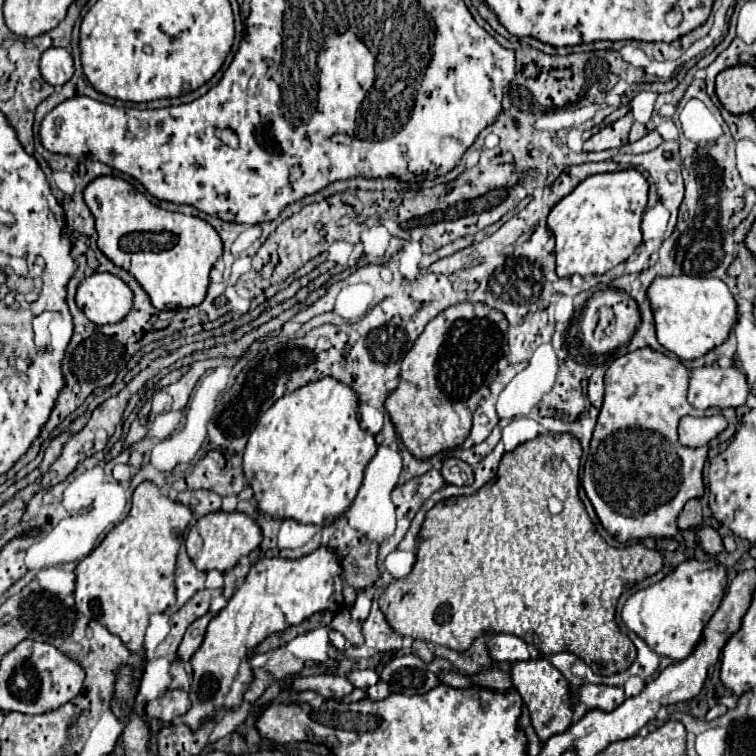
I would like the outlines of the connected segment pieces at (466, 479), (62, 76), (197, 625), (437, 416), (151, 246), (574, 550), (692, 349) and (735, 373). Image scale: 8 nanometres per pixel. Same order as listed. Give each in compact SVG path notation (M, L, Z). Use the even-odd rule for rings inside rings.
M451 457L451 459L443 461L441 475L451 485L471 485L473 483L473 469L471 469L471 465L461 461L461 459L457 459L457 457Z
M51 47L41 55L41 75L43 79L57 87L65 85L73 77L73 57L67 49Z
M209 611L209 613L205 613L203 617L199 617L197 621L193 621L193 623L187 627L187 633L185 633L185 637L183 637L181 645L179 645L179 651L177 651L179 659L183 659L183 661L189 661L189 659L191 659L191 655L193 655L193 653L199 649L199 645L203 643L207 625L209 625L209 621L211 621L215 615L217 615L217 611Z
M481 303L453 305L425 327L401 363L397 389L385 401L397 437L415 459L429 459L469 437L471 417L483 399L479 389L505 351L507 319Z
M97 177L83 195L95 217L99 249L143 285L157 309L195 307L205 299L209 273L223 255L223 241L213 225L199 217L171 213L153 205L119 177Z
M549 433L539 435L537 439L531 439L531 441L523 443L523 445L519 445L515 451L505 453L503 459L501 459L497 477L491 483L487 483L479 489L475 495L452 497L437 503L431 511L427 511L425 521L423 521L421 531L419 531L417 561L413 565L413 571L403 579L393 581L383 591L383 595L379 599L379 609L385 615L385 619L391 625L391 629L401 637L413 637L413 639L431 641L435 645L445 645L445 647L455 649L455 651L469 649L469 645L479 635L485 635L485 633L513 633L517 637L527 637L529 641L531 639L535 641L535 637L537 637L535 647L543 655L569 651L569 653L581 657L597 675L615 675L615 673L621 673L627 667L631 667L633 659L637 657L637 651L635 651L635 645L631 643L631 639L619 631L619 625L615 621L615 607L617 607L617 601L619 601L619 597L621 597L621 593L623 593L627 583L639 583L645 577L655 575L657 571L661 571L663 561L661 561L659 551L647 549L647 547L643 547L639 543L623 547L623 551L617 551L617 549L609 547L605 543L605 539L595 531L595 525L589 519L589 515L585 511L585 505L583 505L583 501L579 499L579 493L577 493L579 491L579 459L581 459L581 445L573 435L565 433L561 439L555 439ZM551 497L557 497L557 499L563 501L563 511L557 513L557 515L551 515L549 509L547 509L547 501Z
M657 277L649 291L655 311L655 327L659 343L679 359L697 359L727 341L737 323L737 301L721 279L707 277Z
M707 365L691 371L689 403L695 409L741 407L747 393L747 379L737 367L723 369L719 365Z

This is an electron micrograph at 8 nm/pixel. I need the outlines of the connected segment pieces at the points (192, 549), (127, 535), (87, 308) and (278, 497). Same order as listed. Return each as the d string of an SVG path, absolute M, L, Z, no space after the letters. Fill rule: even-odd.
M211 513L211 515L205 515L197 521L195 529L189 531L189 537L185 541L185 547L187 547L187 555L189 559L193 561L193 565L207 573L211 569L215 571L229 571L233 569L241 557L249 555L251 551L255 551L261 543L261 529L257 527L257 523L245 515L245 513Z
M141 483L133 493L133 503L129 515L117 523L83 561L77 563L75 569L75 607L89 619L99 621L107 627L109 633L121 637L131 651L143 649L143 637L153 613L163 613L165 609L175 605L175 559L179 545L183 541L183 531L191 521L191 509L171 501L169 497L161 495L159 487L153 483Z
M93 273L77 289L77 305L97 325L113 325L125 319L133 307L133 291L111 273Z
M323 377L283 395L261 415L243 457L243 471L261 513L323 525L349 509L361 487L363 471L377 451L375 437L359 427L357 411L355 391L333 377Z

